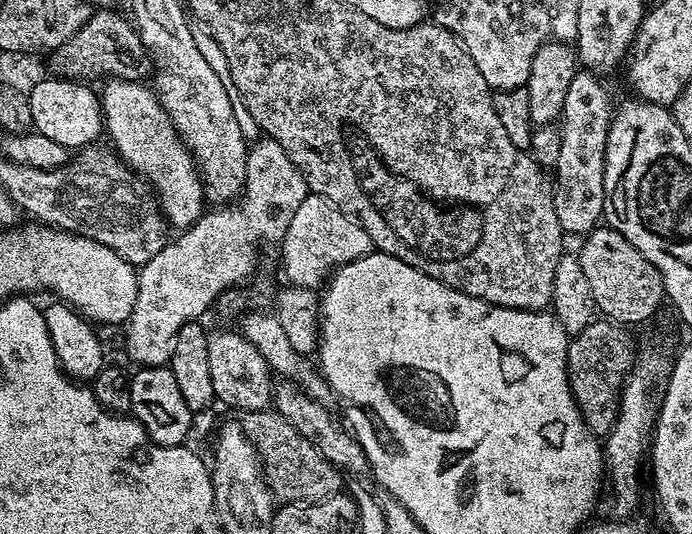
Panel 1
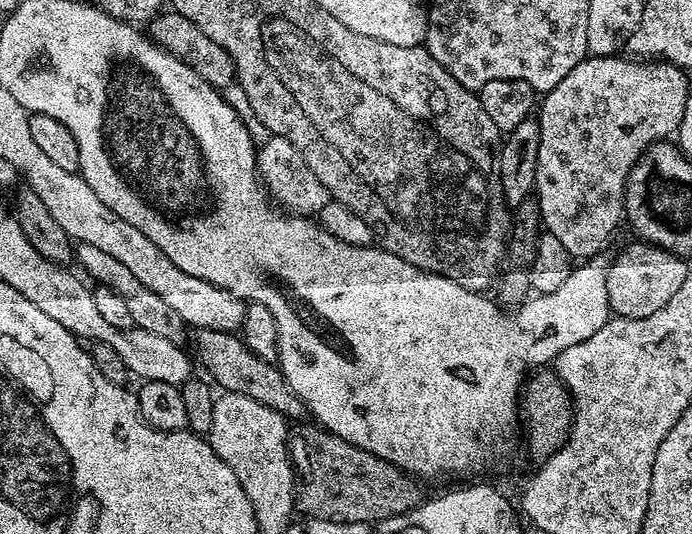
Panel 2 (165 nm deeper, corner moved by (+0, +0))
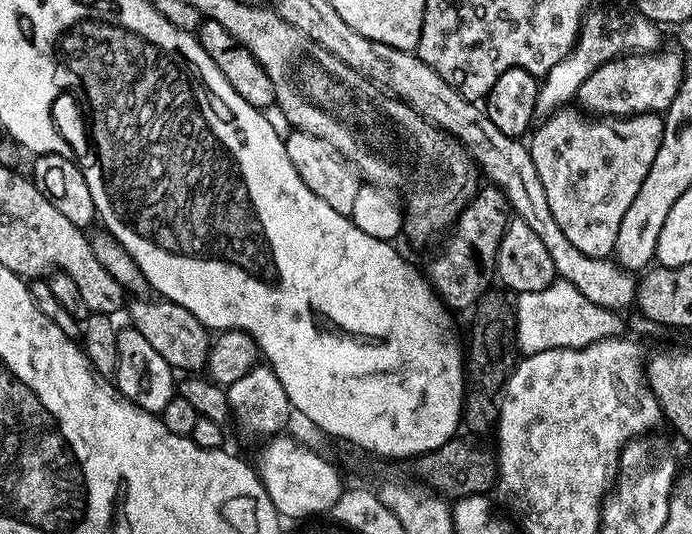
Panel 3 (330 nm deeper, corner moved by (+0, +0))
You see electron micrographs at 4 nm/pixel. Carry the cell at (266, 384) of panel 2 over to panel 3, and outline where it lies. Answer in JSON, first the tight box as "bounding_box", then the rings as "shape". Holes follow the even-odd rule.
{"bounding_box":[128,298,210,374],"shape":[[[136,298],[128,308],[130,326],[166,358],[166,362],[173,370],[184,371],[184,374],[196,374],[208,363],[208,349],[210,347],[210,332],[204,324],[190,310],[178,306],[172,300],[163,298]]]}

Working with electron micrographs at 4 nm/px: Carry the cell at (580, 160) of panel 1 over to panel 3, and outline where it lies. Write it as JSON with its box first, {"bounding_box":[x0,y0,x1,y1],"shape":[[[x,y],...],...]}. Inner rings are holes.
{"bounding_box":[531,106,664,258],"shape":[[[564,106],[552,112],[541,128],[531,133],[532,161],[538,170],[538,178],[542,178],[550,214],[554,214],[554,222],[562,226],[562,234],[566,234],[582,254],[608,258],[613,255],[622,217],[630,210],[630,202],[634,202],[634,194],[638,194],[654,162],[654,154],[658,154],[660,139],[664,137],[664,121],[655,112],[623,118],[589,118],[583,111],[571,112],[570,109]]]}

